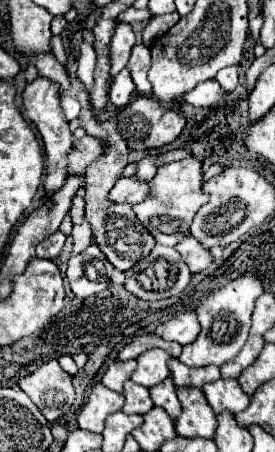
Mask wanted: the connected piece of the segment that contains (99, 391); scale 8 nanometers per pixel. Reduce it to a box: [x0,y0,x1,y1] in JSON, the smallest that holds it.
[78,382,124,434]

